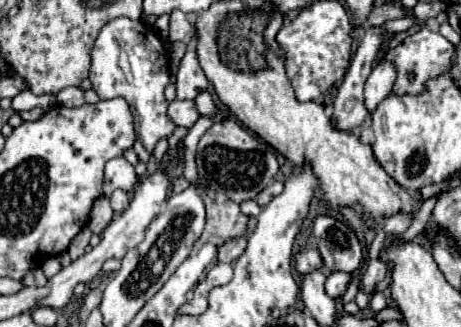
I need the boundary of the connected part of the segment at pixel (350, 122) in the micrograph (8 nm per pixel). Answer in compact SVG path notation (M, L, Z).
M381 25L369 27L369 29L365 31L365 35L363 35L363 39L361 39L361 43L359 43L359 47L357 47L353 59L351 59L351 65L349 65L349 69L347 69L347 73L345 73L345 79L343 79L343 83L341 83L341 87L339 87L339 93L337 93L337 97L335 97L335 103L333 103L333 115L331 115L331 119L333 119L335 129L339 129L339 131L353 131L353 129L359 127L359 125L365 121L365 117L369 115L369 111L367 111L367 107L365 107L363 85L365 85L369 73L373 71L373 67L375 67L375 63L377 63L381 51L383 51L383 47L385 47L385 43L387 43L387 33L383 31Z

